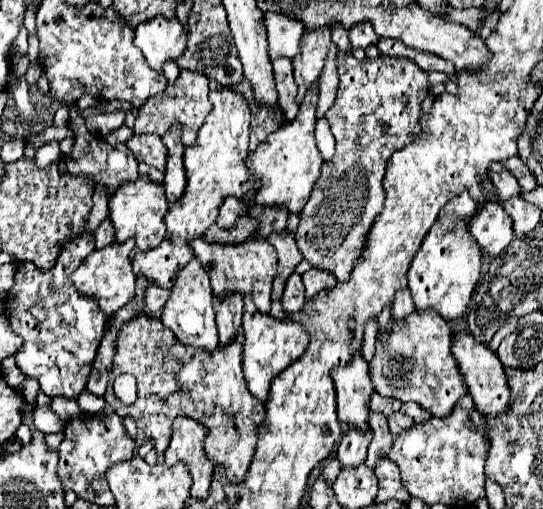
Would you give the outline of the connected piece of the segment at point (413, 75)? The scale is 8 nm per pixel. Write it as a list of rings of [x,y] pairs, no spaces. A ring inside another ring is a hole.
[[[338,53],[338,73],[340,73],[340,89],[334,105],[326,111],[326,119],[336,137],[336,153],[330,163],[322,165],[320,179],[316,181],[308,203],[302,209],[300,225],[296,229],[296,243],[300,253],[312,267],[322,271],[330,271],[336,281],[350,279],[350,271],[354,269],[354,259],[362,255],[362,243],[366,243],[366,231],[370,231],[376,215],[382,211],[384,203],[384,171],[394,151],[412,143],[420,135],[418,119],[422,115],[422,101],[428,95],[428,73],[422,71],[416,63],[408,59],[384,57],[356,61],[350,53]]]

